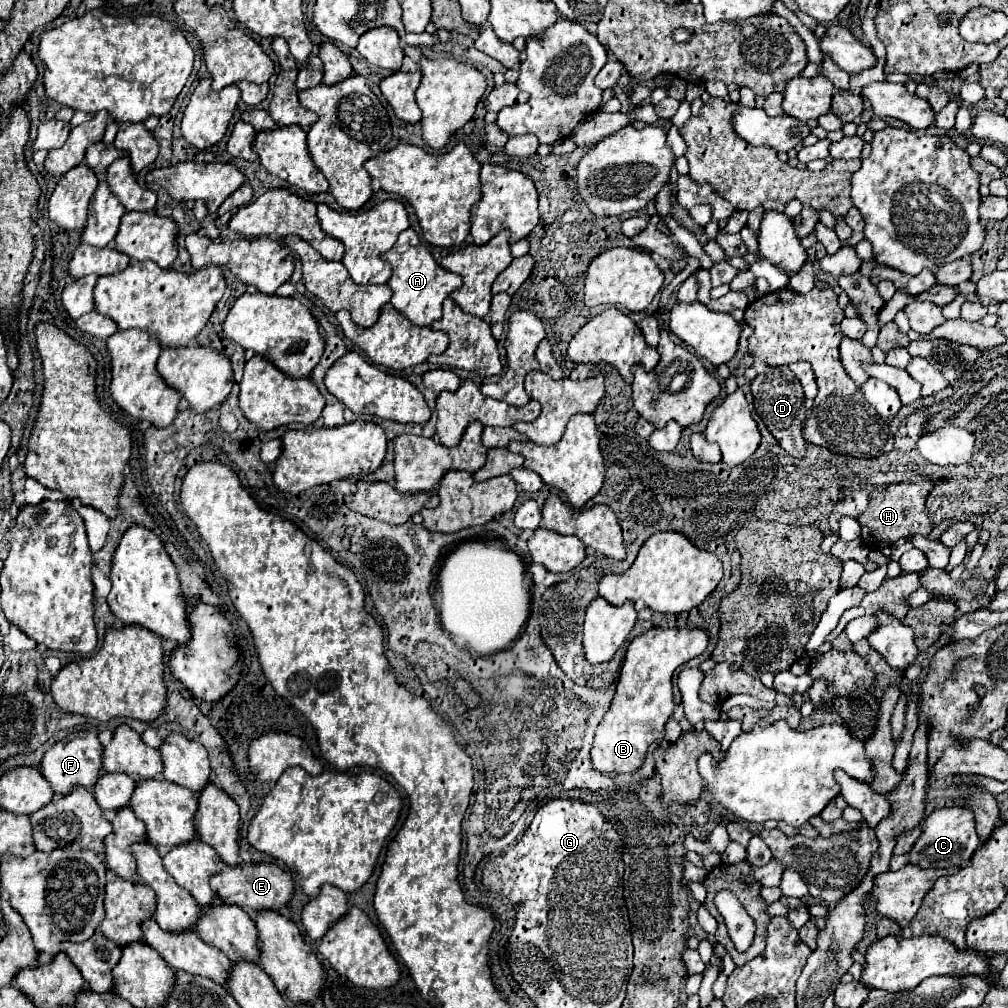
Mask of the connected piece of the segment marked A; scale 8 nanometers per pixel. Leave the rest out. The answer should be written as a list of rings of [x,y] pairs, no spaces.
[[[412,228],[400,233],[396,244],[383,254],[383,258],[392,264],[392,278],[388,286],[392,288],[392,306],[404,314],[408,320],[412,320],[418,326],[430,326],[434,320],[440,320],[442,316],[442,302],[450,296],[450,292],[458,290],[462,286],[462,278],[454,272],[442,270],[438,262],[432,258],[430,250],[419,240]]]

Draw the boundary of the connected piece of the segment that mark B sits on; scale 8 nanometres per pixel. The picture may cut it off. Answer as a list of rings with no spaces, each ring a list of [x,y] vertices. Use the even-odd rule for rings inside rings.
[[[652,628],[650,632],[634,638],[628,646],[626,660],[616,684],[616,694],[610,710],[600,722],[594,746],[592,746],[592,766],[604,774],[624,774],[636,772],[646,756],[646,748],[652,742],[664,738],[664,724],[672,716],[672,674],[684,662],[696,658],[706,650],[708,634],[698,628]]]

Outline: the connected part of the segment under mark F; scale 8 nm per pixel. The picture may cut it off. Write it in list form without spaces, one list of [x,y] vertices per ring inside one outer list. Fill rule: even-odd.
[[[82,732],[82,734],[74,734],[72,740],[64,740],[54,744],[42,758],[42,766],[40,772],[42,776],[50,782],[52,790],[56,794],[70,794],[74,786],[84,786],[84,788],[92,788],[98,778],[100,778],[100,770],[102,770],[102,752],[104,746],[100,744],[98,736],[94,732]]]

